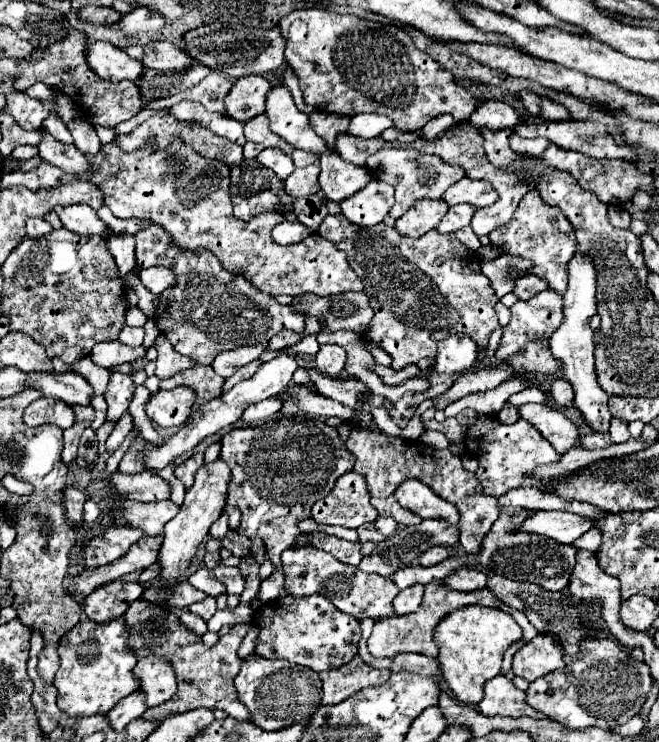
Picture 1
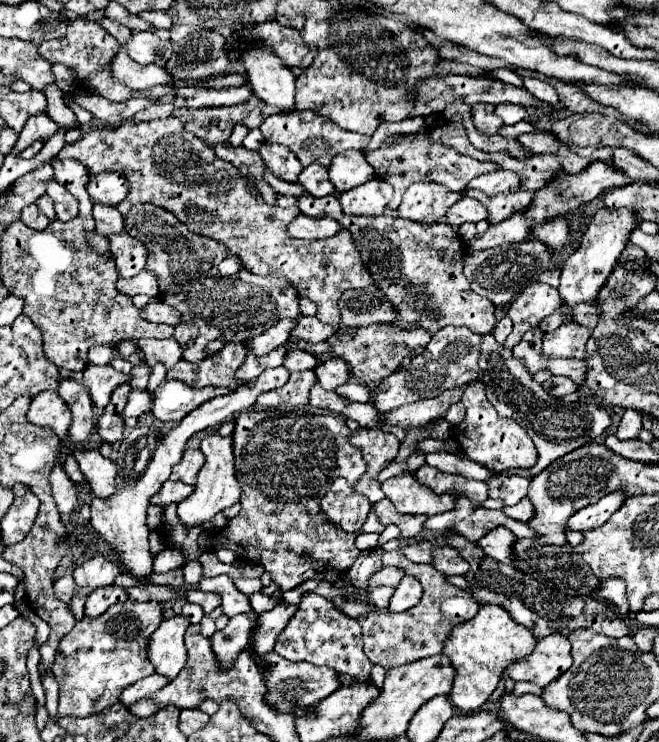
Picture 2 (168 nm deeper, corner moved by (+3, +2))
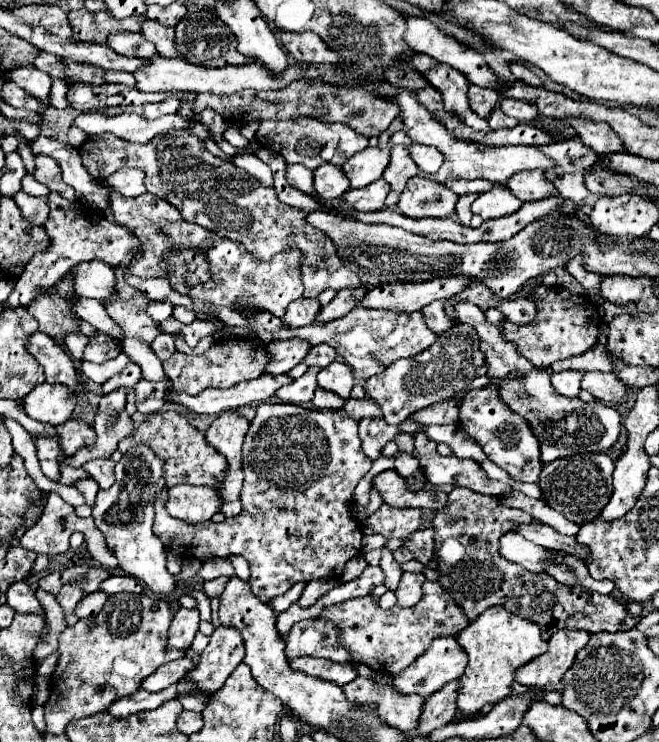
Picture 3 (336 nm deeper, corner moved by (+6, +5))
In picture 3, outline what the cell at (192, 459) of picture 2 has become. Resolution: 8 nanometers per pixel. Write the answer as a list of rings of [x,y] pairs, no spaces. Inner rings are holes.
[[[173,410],[147,416],[147,420],[129,438],[121,440],[119,452],[125,454],[127,448],[135,448],[140,444],[150,447],[163,460],[163,476],[167,488],[175,484],[191,484],[191,486],[207,486],[219,490],[223,486],[223,478],[227,472],[225,456],[221,456],[213,446],[209,446],[205,434],[199,432],[195,426],[191,426],[185,416]]]

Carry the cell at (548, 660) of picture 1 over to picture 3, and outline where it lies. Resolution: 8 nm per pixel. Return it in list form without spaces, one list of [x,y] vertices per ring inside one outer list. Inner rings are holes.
[[[559,630],[551,636],[549,640],[549,650],[539,656],[537,660],[531,660],[529,664],[525,664],[523,668],[519,668],[515,674],[515,682],[521,682],[525,686],[533,686],[533,688],[541,688],[541,690],[557,690],[561,692],[561,680],[565,676],[565,672],[571,668],[577,652],[581,648],[585,648],[589,640],[589,632],[583,632],[583,630]]]

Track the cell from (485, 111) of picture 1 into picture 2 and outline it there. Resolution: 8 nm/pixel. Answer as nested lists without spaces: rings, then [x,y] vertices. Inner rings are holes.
[[[500,103],[500,105],[496,105],[494,111],[496,111],[496,115],[498,115],[506,125],[514,125],[514,123],[522,121],[524,115],[526,115],[524,107],[512,105],[512,103]]]

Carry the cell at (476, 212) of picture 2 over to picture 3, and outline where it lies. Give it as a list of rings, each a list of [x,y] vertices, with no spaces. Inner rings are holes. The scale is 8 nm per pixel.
[[[495,184],[489,192],[481,194],[471,210],[473,214],[479,214],[483,220],[489,220],[489,218],[501,218],[501,216],[509,216],[513,212],[517,212],[517,208],[521,208],[521,200],[517,200],[517,196],[513,196],[509,192],[507,186],[503,184]]]

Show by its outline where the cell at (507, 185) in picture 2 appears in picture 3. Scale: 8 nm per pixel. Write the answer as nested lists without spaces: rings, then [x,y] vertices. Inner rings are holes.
[[[525,170],[509,178],[507,186],[511,192],[523,200],[523,202],[533,202],[533,200],[543,200],[549,196],[559,196],[557,188],[545,180],[545,172],[541,170]]]

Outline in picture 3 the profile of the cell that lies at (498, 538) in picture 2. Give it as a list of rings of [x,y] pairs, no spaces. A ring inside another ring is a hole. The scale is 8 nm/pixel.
[[[509,532],[505,536],[501,536],[501,556],[505,556],[511,562],[521,564],[525,570],[541,574],[545,572],[545,568],[549,564],[559,564],[555,556],[549,556],[549,552],[545,548],[541,548],[539,544],[533,544],[529,540],[525,540],[521,534],[517,532]]]

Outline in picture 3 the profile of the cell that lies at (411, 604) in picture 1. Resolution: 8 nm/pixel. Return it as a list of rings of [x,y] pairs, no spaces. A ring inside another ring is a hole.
[[[403,572],[399,588],[395,590],[397,596],[397,606],[407,608],[415,606],[421,600],[421,584],[425,582],[423,574],[413,574],[413,572]]]

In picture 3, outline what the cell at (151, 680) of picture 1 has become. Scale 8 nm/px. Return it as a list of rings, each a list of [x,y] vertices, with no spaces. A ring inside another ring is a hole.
[[[181,608],[175,616],[175,620],[171,622],[169,628],[169,648],[177,648],[177,650],[185,650],[191,646],[195,634],[199,630],[199,610],[187,610]]]

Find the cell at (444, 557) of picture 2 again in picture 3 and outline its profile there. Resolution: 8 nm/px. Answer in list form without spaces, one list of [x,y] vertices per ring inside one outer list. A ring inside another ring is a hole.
[[[417,530],[413,536],[401,542],[407,550],[413,552],[415,560],[419,560],[427,568],[435,568],[435,542],[433,542],[433,532],[429,530]]]

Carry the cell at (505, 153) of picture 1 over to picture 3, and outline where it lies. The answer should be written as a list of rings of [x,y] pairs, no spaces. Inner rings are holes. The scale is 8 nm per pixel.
[[[469,84],[469,106],[473,108],[475,114],[479,114],[481,118],[487,118],[493,108],[497,106],[497,92],[493,92],[491,88],[479,88],[479,86],[473,86]]]

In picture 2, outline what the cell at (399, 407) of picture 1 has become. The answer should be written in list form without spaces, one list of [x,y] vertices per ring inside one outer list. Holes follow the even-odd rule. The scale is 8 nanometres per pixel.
[[[444,327],[438,333],[432,335],[432,341],[428,343],[426,351],[412,359],[412,365],[408,369],[396,371],[390,377],[386,377],[380,383],[380,389],[376,391],[374,407],[380,413],[394,411],[396,407],[440,395],[446,389],[460,387],[464,383],[470,383],[478,375],[478,357],[480,357],[480,345],[482,337],[472,333],[468,327]]]

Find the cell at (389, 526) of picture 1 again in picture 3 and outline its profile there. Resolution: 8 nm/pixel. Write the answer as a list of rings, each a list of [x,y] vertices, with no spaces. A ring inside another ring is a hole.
[[[383,548],[383,558],[381,558],[381,564],[379,564],[379,566],[381,566],[383,572],[385,572],[385,586],[387,586],[389,590],[395,590],[397,584],[399,584],[399,580],[401,580],[403,570],[401,570],[401,566],[393,560],[393,554],[391,554],[389,550],[385,550],[385,548]]]

